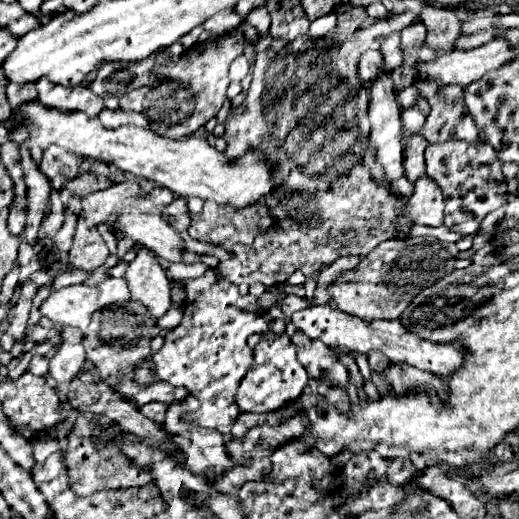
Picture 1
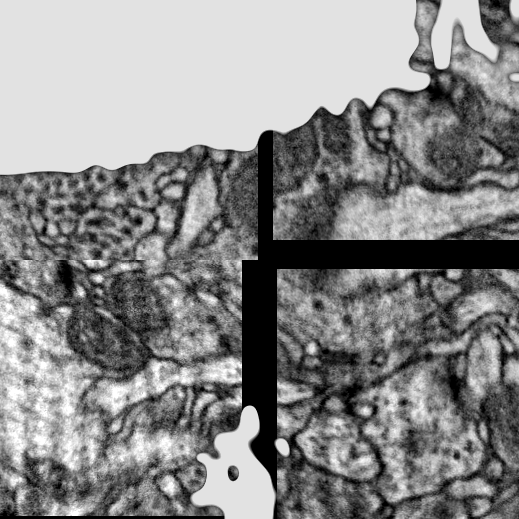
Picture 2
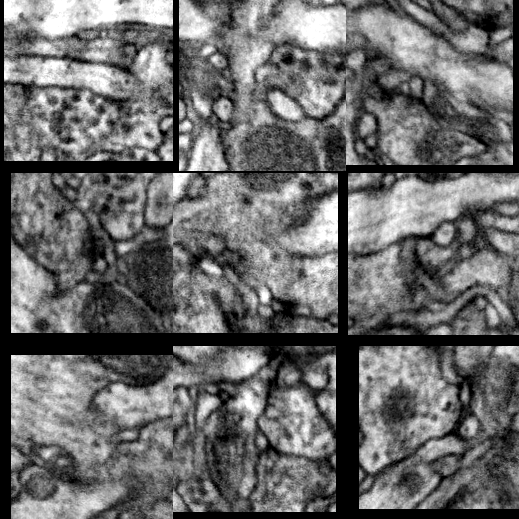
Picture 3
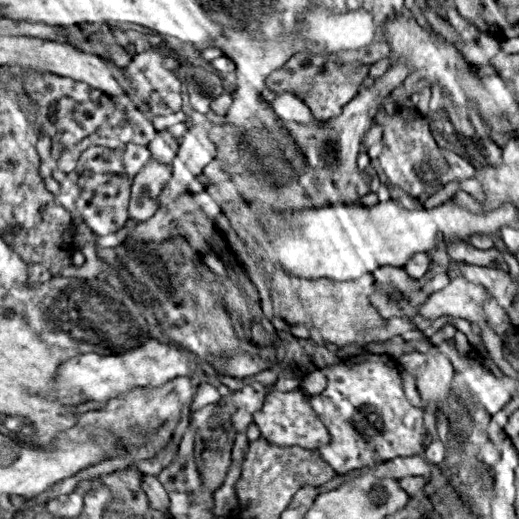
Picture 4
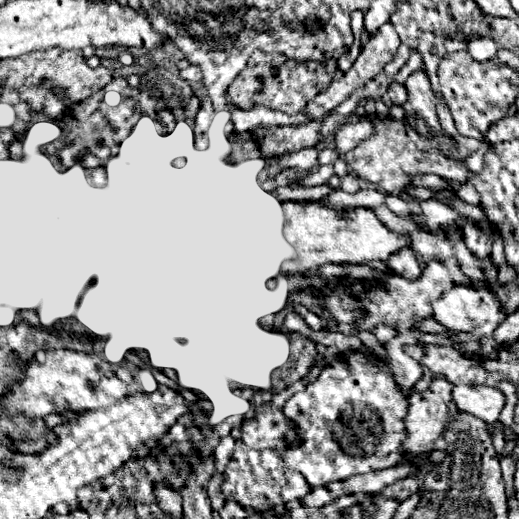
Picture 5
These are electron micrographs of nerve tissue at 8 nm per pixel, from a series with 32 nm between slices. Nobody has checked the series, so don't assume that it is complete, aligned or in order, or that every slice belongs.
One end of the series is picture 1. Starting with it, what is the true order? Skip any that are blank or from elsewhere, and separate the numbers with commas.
1, 2, 3, 4, 5

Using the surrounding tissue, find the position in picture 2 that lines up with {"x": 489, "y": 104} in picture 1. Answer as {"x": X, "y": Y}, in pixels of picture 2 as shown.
{"x": 98, "y": 173}

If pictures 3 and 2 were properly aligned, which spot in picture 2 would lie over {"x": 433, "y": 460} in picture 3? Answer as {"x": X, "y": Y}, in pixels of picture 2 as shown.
{"x": 461, "y": 500}

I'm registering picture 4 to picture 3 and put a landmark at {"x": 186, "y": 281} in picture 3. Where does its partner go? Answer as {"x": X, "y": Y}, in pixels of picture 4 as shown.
{"x": 192, "y": 275}

